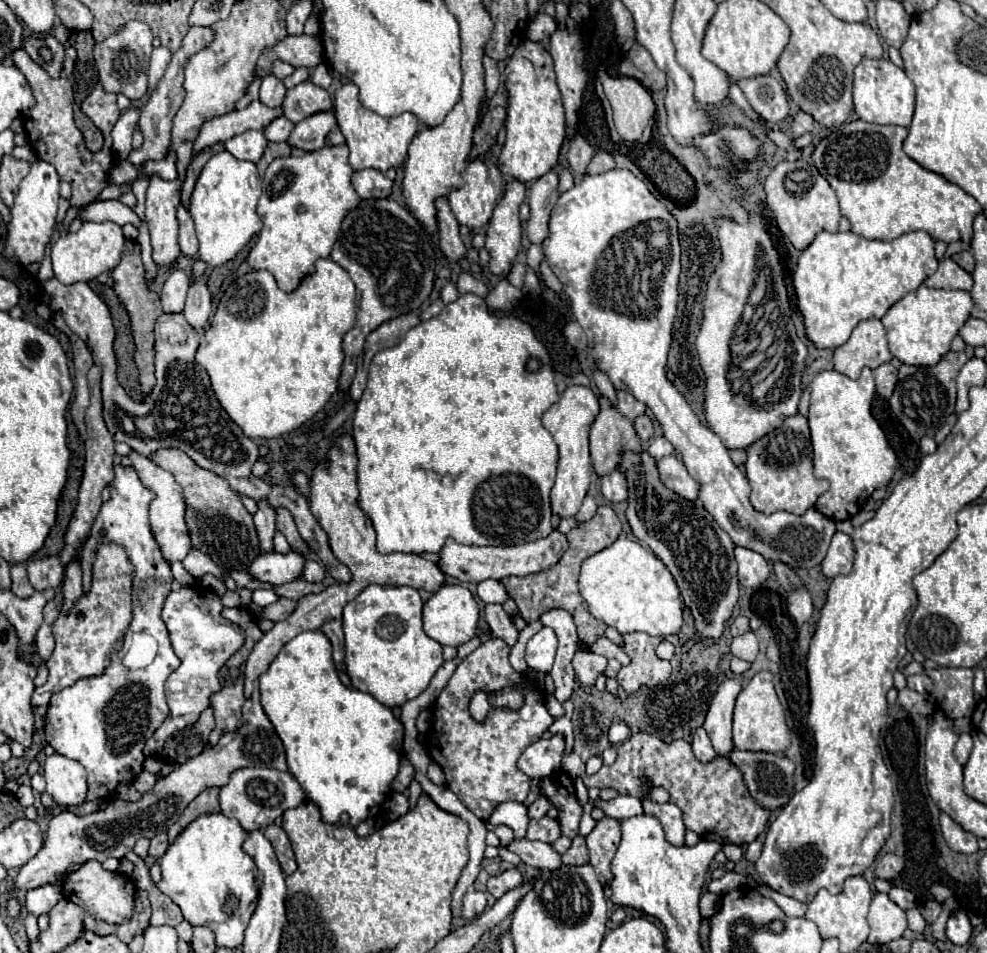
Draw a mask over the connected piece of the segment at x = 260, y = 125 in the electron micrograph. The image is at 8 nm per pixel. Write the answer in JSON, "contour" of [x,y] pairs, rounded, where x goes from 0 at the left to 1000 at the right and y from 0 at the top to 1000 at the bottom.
{"contour":[[[255,106],[249,114],[233,116],[229,121],[217,123],[203,133],[199,146],[195,148],[195,161],[201,163],[209,154],[213,154],[221,148],[231,148],[239,142],[245,142],[251,135],[267,137],[284,121],[286,121],[286,112],[274,114],[274,112],[265,110],[263,106]]]}

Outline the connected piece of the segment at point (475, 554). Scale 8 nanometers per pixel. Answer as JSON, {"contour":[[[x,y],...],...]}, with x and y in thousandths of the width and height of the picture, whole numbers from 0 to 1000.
{"contour":[[[561,555],[555,563],[531,570],[531,572],[517,572],[517,574],[482,574],[482,572],[468,572],[460,566],[454,566],[446,580],[446,599],[454,601],[456,605],[470,610],[470,612],[486,612],[490,608],[511,608],[511,605],[531,605],[539,601],[547,601],[551,597],[557,597],[567,589],[567,584],[575,576],[575,563]]]}

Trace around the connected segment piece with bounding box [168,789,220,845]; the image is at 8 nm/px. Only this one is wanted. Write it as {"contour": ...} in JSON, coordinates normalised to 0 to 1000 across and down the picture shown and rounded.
{"contour":[[[209,828],[209,832],[205,832],[203,836],[199,836],[199,838],[188,847],[188,851],[184,853],[184,857],[170,870],[172,887],[178,882],[178,878],[180,878],[197,859],[201,859],[201,857],[207,855],[207,853],[221,853],[221,851],[223,851],[221,828]]]}

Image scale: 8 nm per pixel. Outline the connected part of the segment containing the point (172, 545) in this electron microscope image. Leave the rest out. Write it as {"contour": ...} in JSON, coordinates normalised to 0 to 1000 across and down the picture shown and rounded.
{"contour":[[[134,473],[132,477],[132,484],[142,501],[142,505],[154,513],[158,517],[156,526],[152,528],[152,553],[154,553],[154,559],[156,559],[156,566],[160,568],[162,576],[164,576],[164,582],[170,591],[176,591],[176,589],[186,589],[186,584],[190,582],[190,578],[195,576],[193,572],[193,555],[188,551],[188,524],[186,524],[186,517],[184,517],[184,511],[176,505],[176,501],[162,492],[160,488],[156,488],[150,480]]]}

